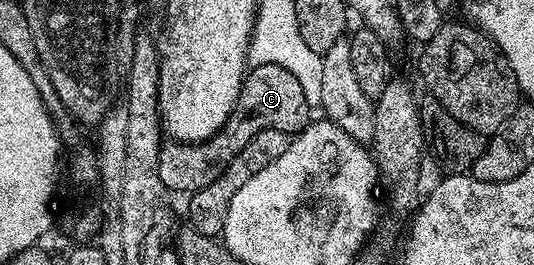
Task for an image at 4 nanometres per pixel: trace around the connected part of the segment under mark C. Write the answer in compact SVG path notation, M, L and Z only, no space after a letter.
M273 63L252 66L241 83L239 99L227 123L223 123L218 133L211 135L206 141L186 143L170 140L162 144L157 164L159 179L170 194L192 195L207 187L207 183L215 183L227 163L231 163L231 159L235 159L235 155L239 155L239 151L243 151L243 147L247 147L247 143L251 143L251 139L259 131L274 129L296 135L309 124L309 112L311 106L303 93L302 84L291 71Z

